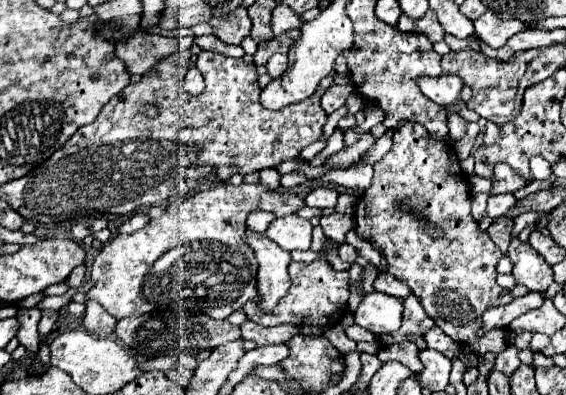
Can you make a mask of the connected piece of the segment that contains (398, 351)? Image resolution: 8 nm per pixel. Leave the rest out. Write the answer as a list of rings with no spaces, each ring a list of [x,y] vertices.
[[[401,342],[401,344],[393,344],[391,348],[379,350],[381,362],[397,360],[397,362],[401,362],[403,366],[407,366],[413,374],[419,374],[419,372],[423,370],[417,354],[419,354],[419,350],[417,350],[417,346],[413,346],[413,342]]]

